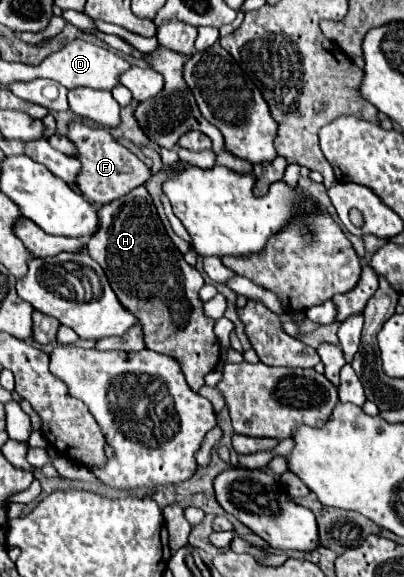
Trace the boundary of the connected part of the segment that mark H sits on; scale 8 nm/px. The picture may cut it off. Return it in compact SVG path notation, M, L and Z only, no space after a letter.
M129 192L123 198L117 198L111 204L101 206L99 226L101 226L99 232L93 236L93 240L87 242L87 254L101 264L113 292L119 296L119 302L125 308L131 308L135 316L139 316L139 324L143 326L145 332L145 346L149 350L179 360L189 386L193 390L199 390L205 384L203 376L215 370L219 362L219 348L221 348L217 346L217 336L213 332L215 322L205 316L203 300L199 298L199 290L205 284L203 276L197 272L197 268L185 262L183 254L175 248L175 244L167 236L149 192Z

